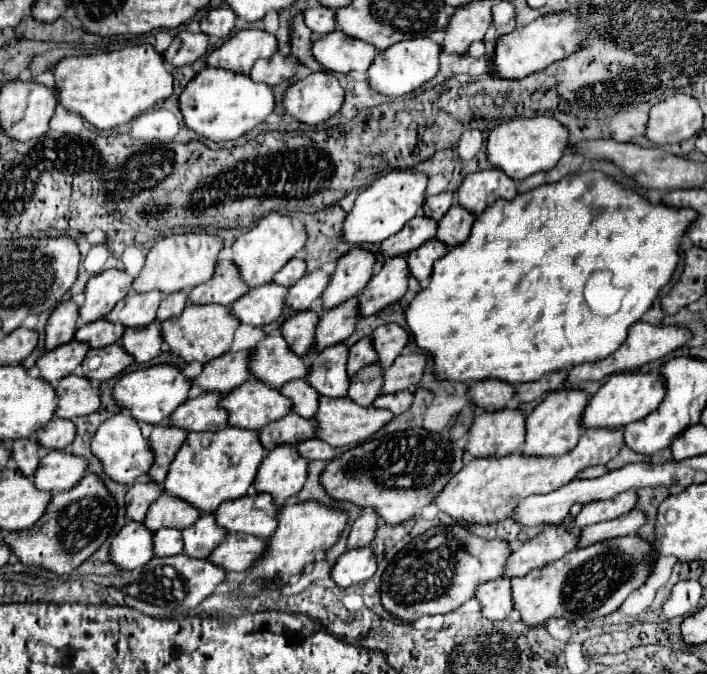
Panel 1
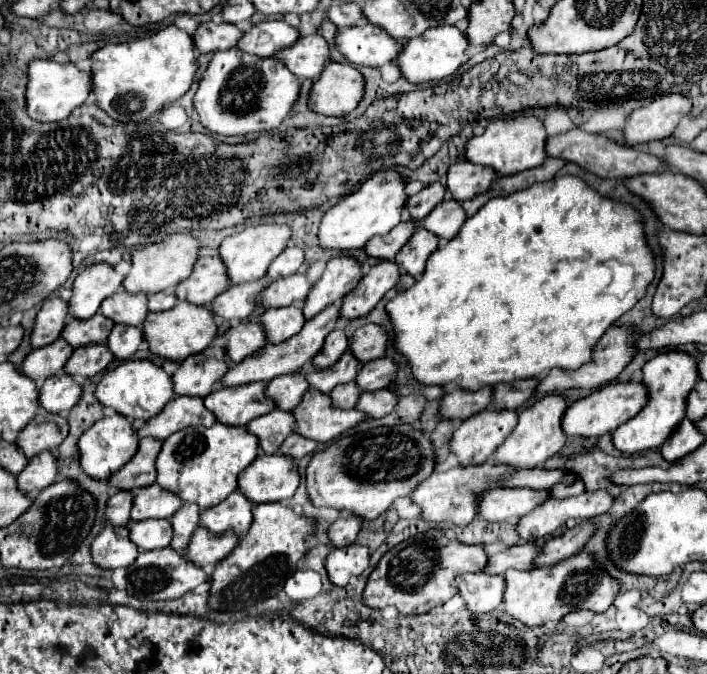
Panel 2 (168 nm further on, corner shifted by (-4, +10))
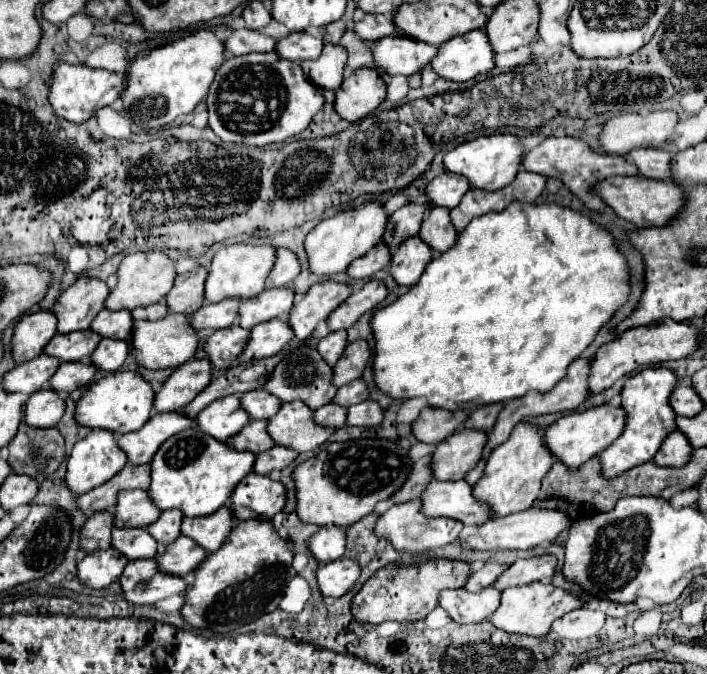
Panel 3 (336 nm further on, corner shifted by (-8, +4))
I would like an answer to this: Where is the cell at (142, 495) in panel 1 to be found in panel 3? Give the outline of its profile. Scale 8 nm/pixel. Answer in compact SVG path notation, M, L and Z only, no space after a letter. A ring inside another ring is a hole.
M98 511L94 513L86 525L82 527L80 535L80 545L84 551L94 551L94 549L108 549L112 547L110 533L114 529L114 515L108 511Z

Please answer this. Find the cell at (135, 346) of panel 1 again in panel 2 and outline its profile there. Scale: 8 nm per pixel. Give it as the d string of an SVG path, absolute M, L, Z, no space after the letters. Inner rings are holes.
M114 325L114 329L110 331L110 337L106 341L106 347L110 349L110 353L114 353L114 357L118 361L124 361L138 351L142 341L144 341L142 331L138 327Z

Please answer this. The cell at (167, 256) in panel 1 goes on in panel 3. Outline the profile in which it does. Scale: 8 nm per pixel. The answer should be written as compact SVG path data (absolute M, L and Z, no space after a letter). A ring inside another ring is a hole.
M138 251L124 257L124 261L118 267L118 285L110 291L110 297L106 299L106 307L112 311L118 309L136 309L146 307L150 303L158 303L168 295L168 291L174 287L174 279L178 277L176 261L170 259L164 251Z

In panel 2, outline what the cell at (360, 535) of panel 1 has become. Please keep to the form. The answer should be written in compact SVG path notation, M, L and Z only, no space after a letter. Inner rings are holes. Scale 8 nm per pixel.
M340 515L328 529L328 539L334 547L346 547L356 541L362 519L352 515Z

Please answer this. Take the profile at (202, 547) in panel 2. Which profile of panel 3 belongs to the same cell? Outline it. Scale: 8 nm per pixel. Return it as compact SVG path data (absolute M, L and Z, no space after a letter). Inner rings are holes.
M180 537L174 541L174 545L166 547L166 553L162 557L158 555L158 565L162 565L162 571L166 569L172 575L182 575L186 581L192 581L194 569L198 569L206 557L206 549L198 547L194 539Z

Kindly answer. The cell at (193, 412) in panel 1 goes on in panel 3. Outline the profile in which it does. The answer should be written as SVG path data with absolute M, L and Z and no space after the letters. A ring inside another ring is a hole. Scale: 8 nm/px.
M166 411L166 413L156 413L148 419L148 423L132 433L120 435L118 445L128 455L128 463L132 465L142 465L150 463L152 455L158 451L158 447L170 439L172 435L190 429L196 425L196 419L190 419L182 411Z

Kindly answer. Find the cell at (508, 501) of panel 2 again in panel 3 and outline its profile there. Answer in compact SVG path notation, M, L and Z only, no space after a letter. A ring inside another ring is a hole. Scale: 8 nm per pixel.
M432 481L422 495L424 515L452 517L464 525L480 525L490 521L492 511L486 501L474 497L466 481Z

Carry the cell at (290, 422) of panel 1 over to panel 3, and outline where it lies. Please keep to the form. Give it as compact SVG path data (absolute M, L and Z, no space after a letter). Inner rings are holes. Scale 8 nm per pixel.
M250 421L250 425L246 425L238 435L230 439L230 445L238 451L252 451L254 455L272 449L274 439L266 431L266 425L268 421Z

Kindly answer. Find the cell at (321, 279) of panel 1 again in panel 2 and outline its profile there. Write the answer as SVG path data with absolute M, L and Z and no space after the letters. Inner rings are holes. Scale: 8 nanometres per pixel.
M296 273L278 281L272 281L262 289L262 297L258 297L258 307L270 309L270 307L288 307L288 305L302 305L308 291L310 283L304 273Z

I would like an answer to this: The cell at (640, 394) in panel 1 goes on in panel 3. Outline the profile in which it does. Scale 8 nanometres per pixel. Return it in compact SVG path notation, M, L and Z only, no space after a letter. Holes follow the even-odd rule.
M598 405L598 407L590 407L586 411L574 411L568 415L562 415L556 423L552 423L546 433L546 445L550 445L550 451L556 455L556 459L560 459L562 463L566 463L570 469L580 467L582 463L586 463L590 457L600 455L614 439L618 439L622 435L626 427L626 411L622 405L612 407L612 405Z

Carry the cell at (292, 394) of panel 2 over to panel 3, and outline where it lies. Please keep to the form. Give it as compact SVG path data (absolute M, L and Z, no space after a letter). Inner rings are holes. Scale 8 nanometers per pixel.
M248 391L240 399L242 399L242 407L248 409L252 419L268 421L282 407L282 401L278 397L274 397L274 395L270 395L268 391Z

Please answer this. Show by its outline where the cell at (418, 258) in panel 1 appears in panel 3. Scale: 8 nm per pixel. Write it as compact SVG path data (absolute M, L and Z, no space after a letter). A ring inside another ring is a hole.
M410 237L392 255L392 277L400 285L412 287L418 283L432 257L434 251L420 237Z

